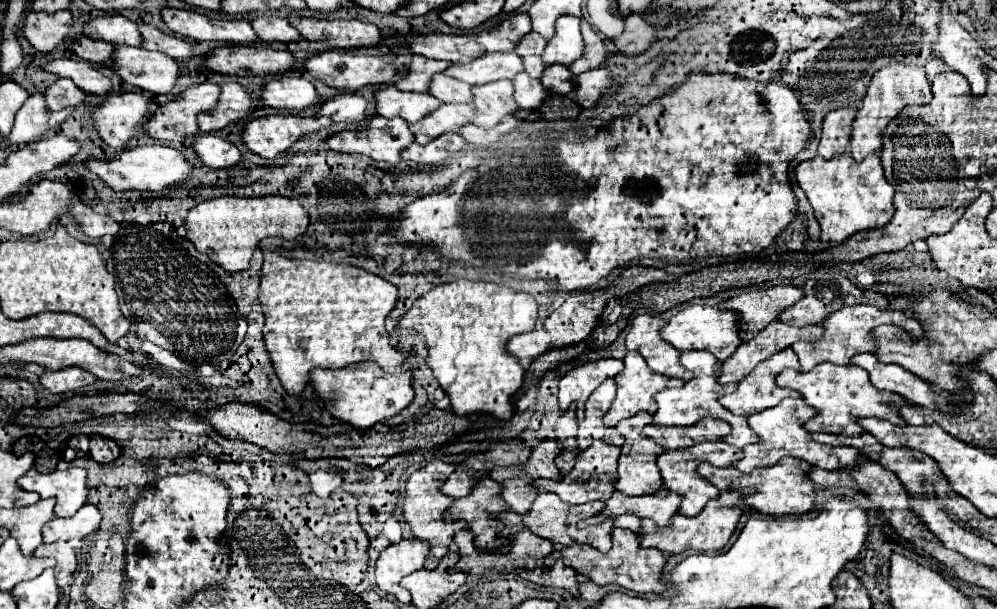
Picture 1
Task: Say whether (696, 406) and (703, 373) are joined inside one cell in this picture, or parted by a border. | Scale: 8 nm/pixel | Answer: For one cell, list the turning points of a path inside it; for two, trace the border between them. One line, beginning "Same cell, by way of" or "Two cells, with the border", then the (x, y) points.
Same cell, by way of (703, 390)

